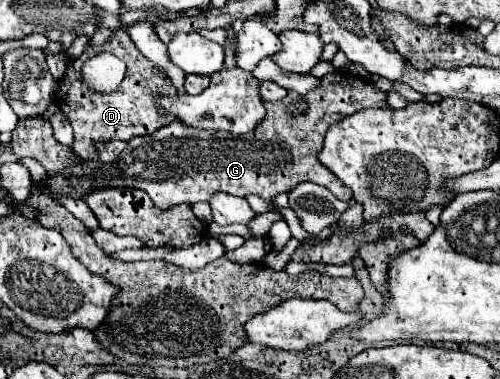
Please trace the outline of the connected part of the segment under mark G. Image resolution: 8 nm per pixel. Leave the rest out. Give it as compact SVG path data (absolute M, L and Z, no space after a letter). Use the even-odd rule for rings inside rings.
M334 71L324 75L322 85L306 93L304 97L288 91L282 101L264 101L264 105L266 119L252 133L240 137L232 133L208 133L202 129L192 129L188 125L180 125L180 121L172 121L156 133L132 137L128 143L98 143L98 161L84 161L78 167L66 169L72 179L50 175L46 185L54 193L72 197L82 197L90 189L102 187L142 189L160 209L168 209L178 203L210 201L212 193L220 191L236 197L246 197L248 193L254 193L266 201L272 201L276 193L290 191L304 181L312 181L330 189L340 201L350 201L352 191L332 171L320 165L318 151L322 149L324 133L336 121L342 121L344 117L360 111L362 105L378 105L386 109L386 93L376 89L368 79L350 77L348 71ZM296 101L304 101L308 105L306 113L288 113L288 107ZM312 165L320 171L312 171Z

